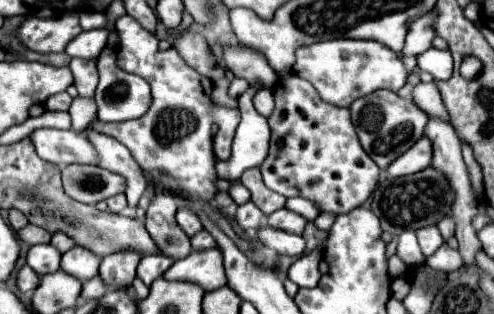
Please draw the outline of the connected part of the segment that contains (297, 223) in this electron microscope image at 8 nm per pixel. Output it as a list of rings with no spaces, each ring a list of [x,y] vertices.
[[[282,208],[274,214],[268,216],[268,224],[274,226],[274,228],[282,228],[286,232],[294,232],[294,234],[302,234],[304,232],[304,226],[306,226],[306,218],[288,210],[288,208]]]

